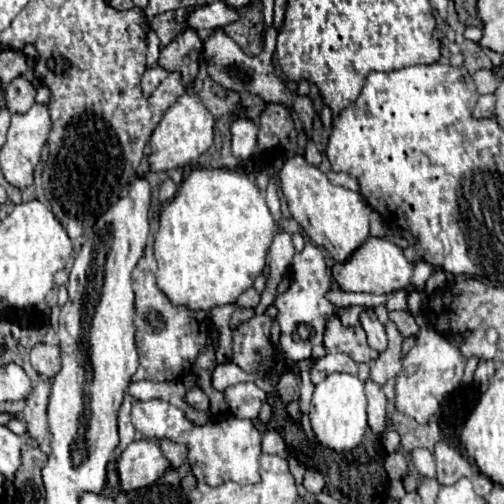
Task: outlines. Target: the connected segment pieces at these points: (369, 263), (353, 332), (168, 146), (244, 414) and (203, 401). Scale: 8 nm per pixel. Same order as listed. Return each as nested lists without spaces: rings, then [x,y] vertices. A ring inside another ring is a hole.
[[[368,238],[344,264],[334,264],[332,276],[340,290],[344,292],[370,292],[370,294],[386,294],[394,290],[408,288],[412,276],[412,262],[404,256],[402,248],[388,242],[386,238]]]
[[[336,316],[328,318],[328,328],[324,330],[324,344],[328,350],[336,348],[348,354],[354,362],[370,362],[376,354],[366,344],[366,334],[360,326],[344,326]]]
[[[192,94],[180,96],[164,112],[156,130],[150,136],[150,154],[148,154],[150,172],[172,170],[182,164],[188,164],[190,160],[198,160],[198,156],[210,148],[212,140],[214,140],[214,116],[204,108],[198,96]]]
[[[242,382],[224,392],[226,404],[236,418],[256,418],[262,402],[266,400],[266,392],[252,382]]]
[[[192,388],[190,392],[186,392],[184,400],[186,400],[190,406],[194,406],[196,410],[200,410],[202,406],[204,406],[204,408],[208,406],[208,396],[206,396],[200,388]]]

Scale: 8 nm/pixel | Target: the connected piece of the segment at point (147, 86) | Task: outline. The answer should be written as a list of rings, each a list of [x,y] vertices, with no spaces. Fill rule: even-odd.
[[[156,68],[156,70],[146,70],[142,76],[142,94],[148,98],[152,96],[152,92],[158,88],[158,84],[168,76],[166,70]]]

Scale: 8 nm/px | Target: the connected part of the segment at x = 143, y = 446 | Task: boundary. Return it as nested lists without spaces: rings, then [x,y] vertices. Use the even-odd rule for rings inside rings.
[[[156,440],[132,442],[118,460],[118,478],[122,492],[138,490],[154,484],[168,468]]]

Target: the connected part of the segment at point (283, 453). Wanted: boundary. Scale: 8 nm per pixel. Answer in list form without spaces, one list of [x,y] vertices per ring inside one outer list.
[[[276,430],[264,432],[262,452],[266,452],[266,454],[276,454],[276,456],[280,456],[280,458],[286,458],[286,456],[288,456],[288,448],[286,448],[286,444],[284,444],[284,438],[282,438]]]

